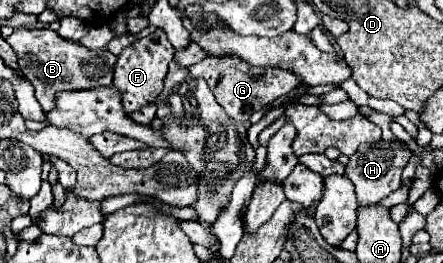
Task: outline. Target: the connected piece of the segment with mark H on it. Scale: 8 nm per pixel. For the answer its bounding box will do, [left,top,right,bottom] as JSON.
[344,142,412,206]

